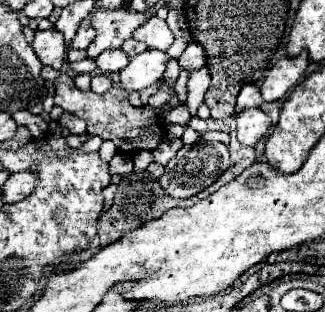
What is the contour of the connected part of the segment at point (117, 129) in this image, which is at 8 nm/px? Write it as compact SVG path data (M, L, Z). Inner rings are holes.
M42 68L42 76L44 80L52 80L54 88L56 88L56 98L60 96L60 102L56 102L56 106L64 108L66 112L82 118L88 124L88 134L98 134L104 140L112 140L116 142L116 148L120 152L136 152L136 150L154 150L164 132L160 126L160 116L154 108L150 106L142 106L142 108L134 108L128 102L128 92L122 86L112 86L106 94L94 94L94 92L80 92L72 78L62 72L62 70L54 70L54 68Z

